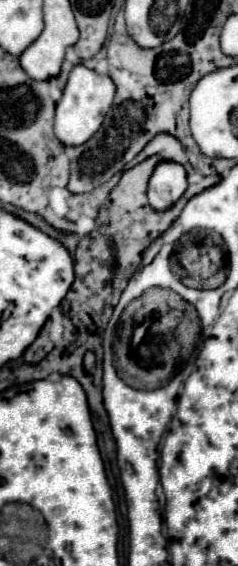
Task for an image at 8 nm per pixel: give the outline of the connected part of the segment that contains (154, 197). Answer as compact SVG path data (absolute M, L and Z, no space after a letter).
M161 161L149 179L149 205L157 211L171 207L187 189L187 173L181 163Z

